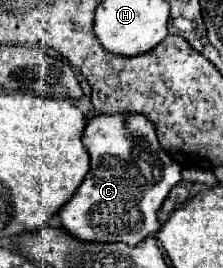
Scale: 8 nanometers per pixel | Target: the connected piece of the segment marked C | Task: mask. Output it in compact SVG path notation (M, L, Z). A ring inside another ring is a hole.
M101 114L85 126L83 144L91 156L91 170L75 196L61 208L61 226L73 236L81 236L89 242L127 242L129 246L135 246L147 236L153 236L161 228L157 212L163 200L169 190L181 182L181 164L161 150L153 122L141 114Z

